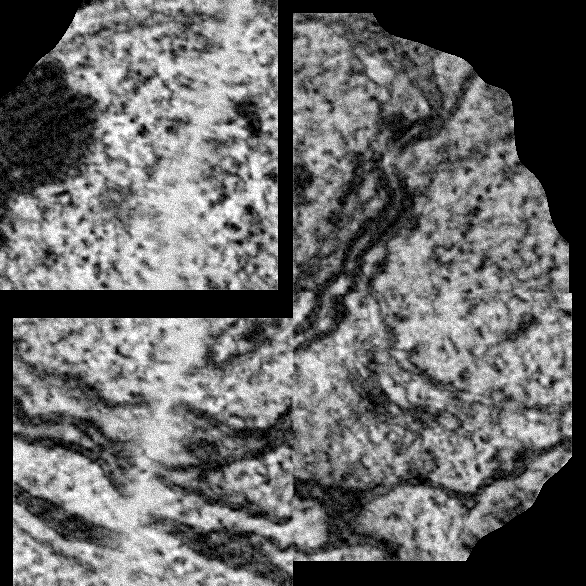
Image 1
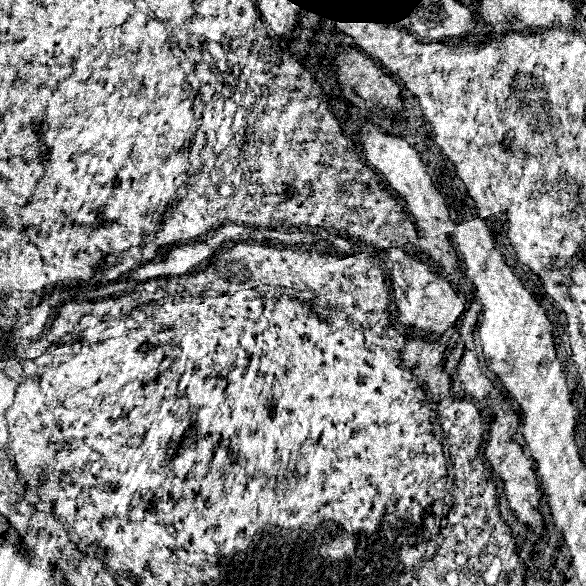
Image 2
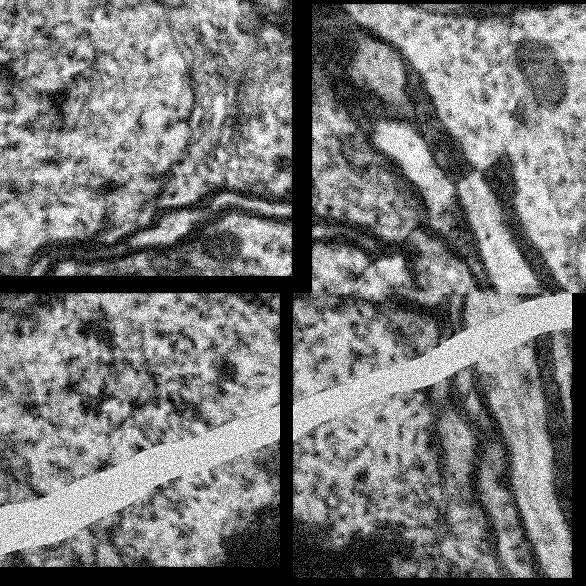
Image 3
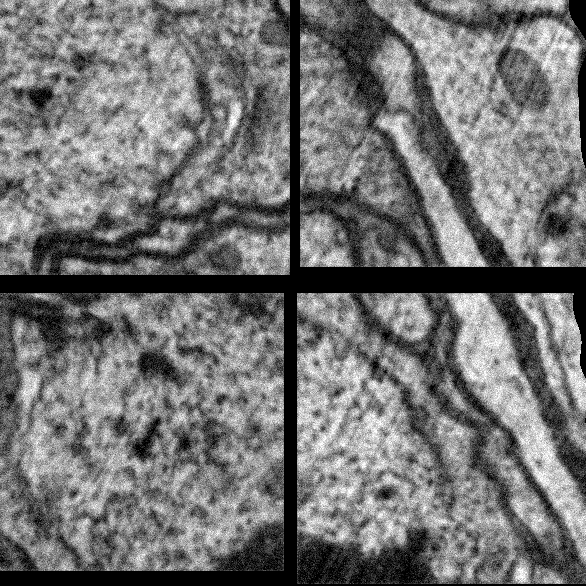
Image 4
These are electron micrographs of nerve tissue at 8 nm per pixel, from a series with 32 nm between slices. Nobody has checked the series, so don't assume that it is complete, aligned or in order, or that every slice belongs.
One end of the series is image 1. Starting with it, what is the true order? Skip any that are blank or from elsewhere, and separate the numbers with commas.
1, 4, 3, 2

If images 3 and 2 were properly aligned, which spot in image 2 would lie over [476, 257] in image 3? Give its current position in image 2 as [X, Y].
[463, 274]

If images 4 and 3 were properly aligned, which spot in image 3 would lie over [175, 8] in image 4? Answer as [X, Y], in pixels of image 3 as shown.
[168, 4]

